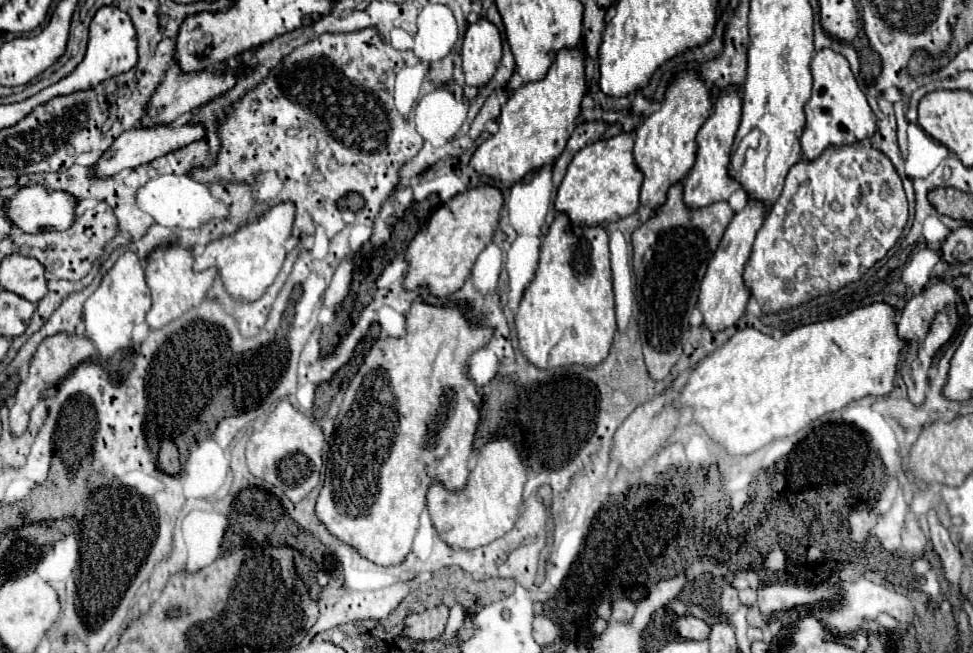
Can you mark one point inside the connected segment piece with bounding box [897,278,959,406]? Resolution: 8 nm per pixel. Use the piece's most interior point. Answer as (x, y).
(928, 320)

